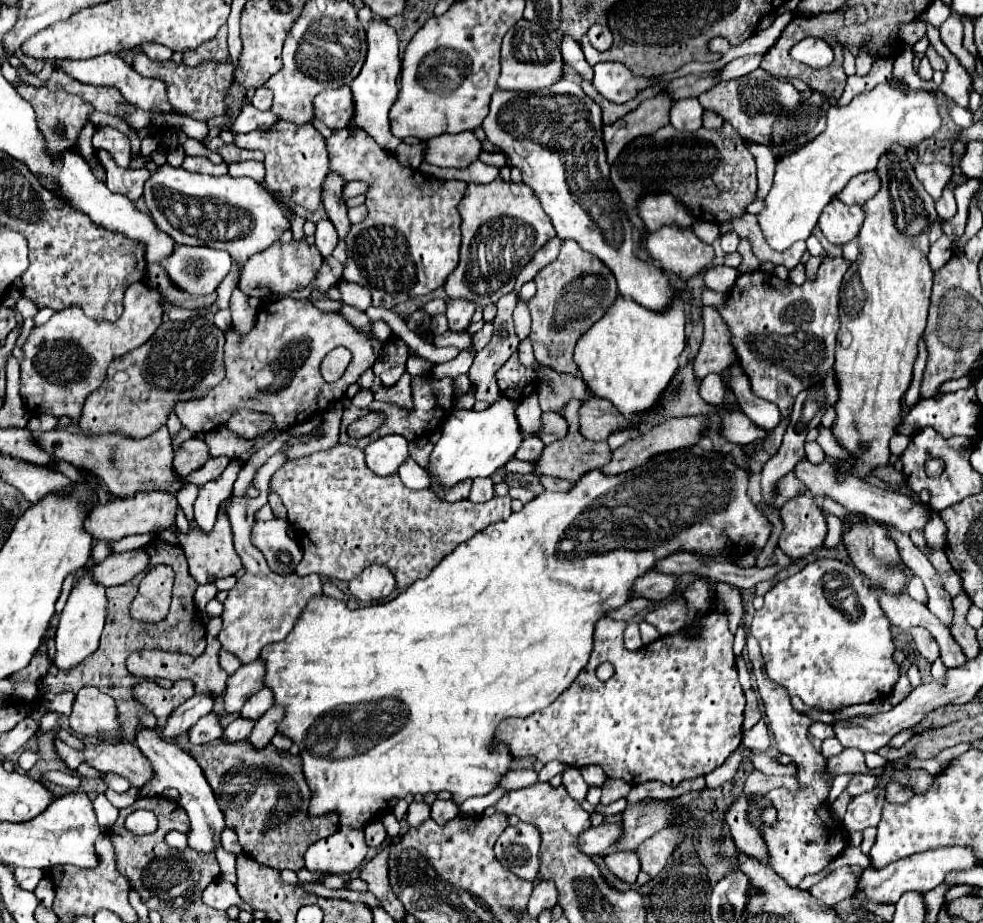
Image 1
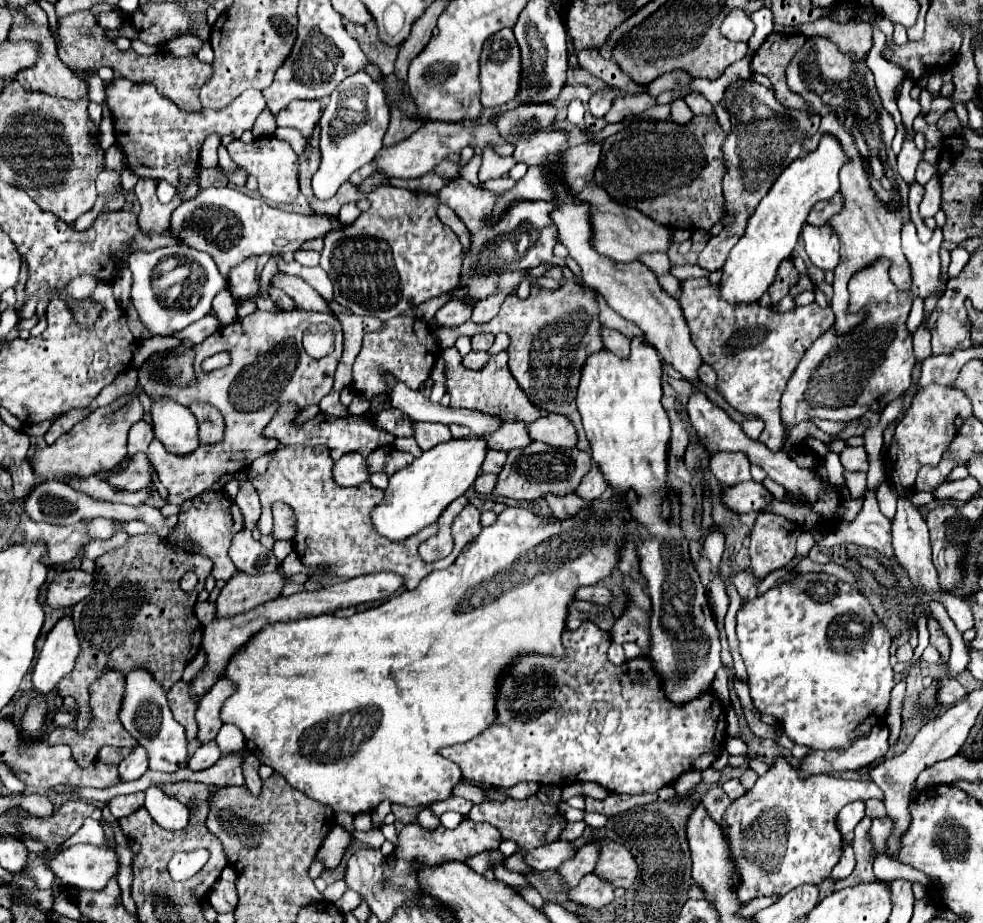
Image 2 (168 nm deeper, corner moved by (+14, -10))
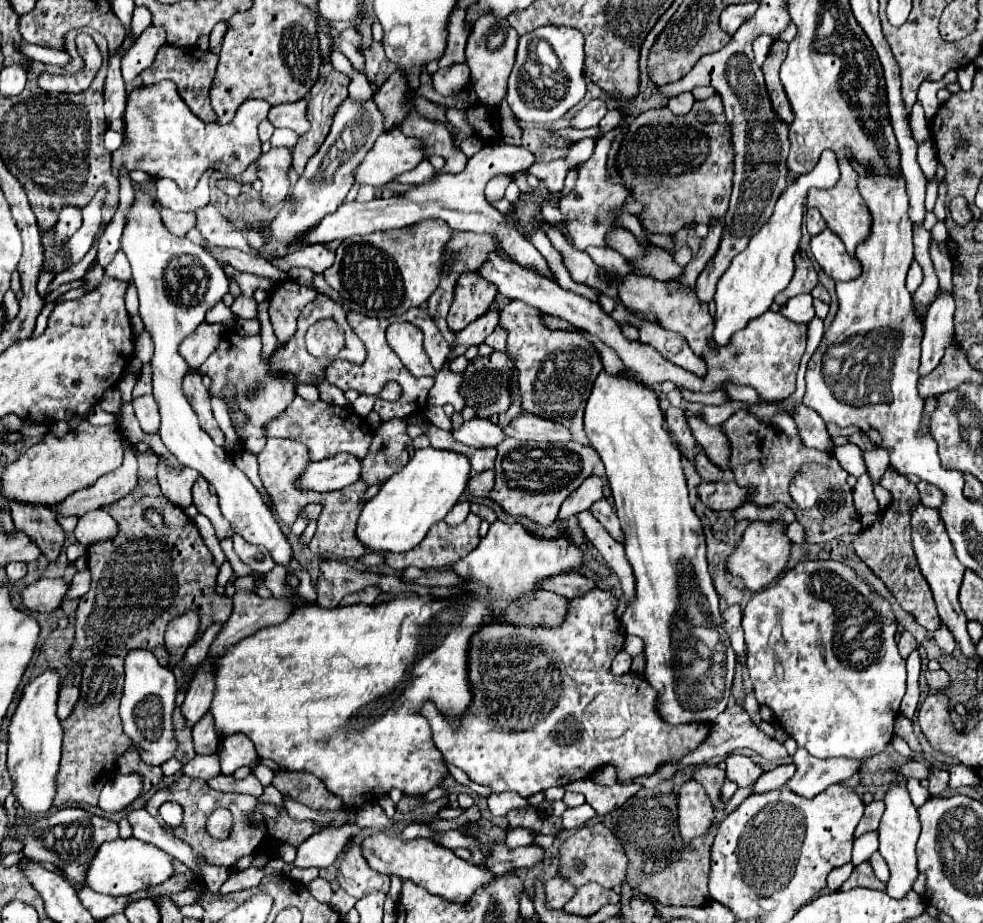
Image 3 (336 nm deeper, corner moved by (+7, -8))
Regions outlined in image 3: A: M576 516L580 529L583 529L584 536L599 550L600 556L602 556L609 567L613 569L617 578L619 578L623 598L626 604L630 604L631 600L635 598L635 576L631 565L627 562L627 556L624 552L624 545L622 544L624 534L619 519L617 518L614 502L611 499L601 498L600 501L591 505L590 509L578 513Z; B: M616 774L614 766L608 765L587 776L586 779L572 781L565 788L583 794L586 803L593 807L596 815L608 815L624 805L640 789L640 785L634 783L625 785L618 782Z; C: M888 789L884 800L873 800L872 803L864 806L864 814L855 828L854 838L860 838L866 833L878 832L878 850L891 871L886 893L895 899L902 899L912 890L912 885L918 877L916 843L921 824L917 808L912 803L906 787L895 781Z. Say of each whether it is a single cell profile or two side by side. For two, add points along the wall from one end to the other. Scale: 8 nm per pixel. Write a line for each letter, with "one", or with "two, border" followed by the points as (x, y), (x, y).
A: two, border (588, 509), (602, 526), (617, 541), (621, 542)
B: two, border (590, 778), (606, 786), (617, 782)
C: two, border (884, 800), (883, 812), (877, 827), (878, 831)

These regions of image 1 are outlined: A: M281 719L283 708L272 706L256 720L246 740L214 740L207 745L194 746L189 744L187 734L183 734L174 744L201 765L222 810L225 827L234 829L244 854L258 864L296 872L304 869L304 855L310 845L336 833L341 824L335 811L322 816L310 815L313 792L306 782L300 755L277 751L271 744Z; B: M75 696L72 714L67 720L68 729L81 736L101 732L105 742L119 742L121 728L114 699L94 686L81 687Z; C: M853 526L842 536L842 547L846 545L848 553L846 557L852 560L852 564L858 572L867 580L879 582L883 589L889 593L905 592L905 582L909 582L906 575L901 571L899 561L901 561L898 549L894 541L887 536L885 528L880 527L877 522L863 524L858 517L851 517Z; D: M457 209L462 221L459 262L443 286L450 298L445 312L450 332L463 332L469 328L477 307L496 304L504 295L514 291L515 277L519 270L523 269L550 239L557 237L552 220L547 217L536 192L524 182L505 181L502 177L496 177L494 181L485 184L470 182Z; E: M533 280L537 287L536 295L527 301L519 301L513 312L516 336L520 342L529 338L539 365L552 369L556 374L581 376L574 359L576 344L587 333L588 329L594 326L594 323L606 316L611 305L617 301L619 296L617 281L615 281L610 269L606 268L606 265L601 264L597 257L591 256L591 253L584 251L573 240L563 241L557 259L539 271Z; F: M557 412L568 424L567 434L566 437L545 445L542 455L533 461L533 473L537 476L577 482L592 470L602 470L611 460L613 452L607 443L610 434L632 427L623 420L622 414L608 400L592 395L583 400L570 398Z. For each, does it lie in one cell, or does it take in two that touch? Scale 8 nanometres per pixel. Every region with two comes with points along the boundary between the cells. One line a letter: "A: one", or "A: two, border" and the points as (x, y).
A: two, border (246, 739), (253, 748), (260, 749), (270, 744)
B: one
C: one
D: two, border (450, 300), (464, 298), (471, 300), (477, 306)
E: two, border (522, 302), (525, 304), (530, 315), (529, 337)
F: two, border (581, 400), (577, 411), (578, 431), (586, 439), (594, 441), (603, 440), (606, 442)

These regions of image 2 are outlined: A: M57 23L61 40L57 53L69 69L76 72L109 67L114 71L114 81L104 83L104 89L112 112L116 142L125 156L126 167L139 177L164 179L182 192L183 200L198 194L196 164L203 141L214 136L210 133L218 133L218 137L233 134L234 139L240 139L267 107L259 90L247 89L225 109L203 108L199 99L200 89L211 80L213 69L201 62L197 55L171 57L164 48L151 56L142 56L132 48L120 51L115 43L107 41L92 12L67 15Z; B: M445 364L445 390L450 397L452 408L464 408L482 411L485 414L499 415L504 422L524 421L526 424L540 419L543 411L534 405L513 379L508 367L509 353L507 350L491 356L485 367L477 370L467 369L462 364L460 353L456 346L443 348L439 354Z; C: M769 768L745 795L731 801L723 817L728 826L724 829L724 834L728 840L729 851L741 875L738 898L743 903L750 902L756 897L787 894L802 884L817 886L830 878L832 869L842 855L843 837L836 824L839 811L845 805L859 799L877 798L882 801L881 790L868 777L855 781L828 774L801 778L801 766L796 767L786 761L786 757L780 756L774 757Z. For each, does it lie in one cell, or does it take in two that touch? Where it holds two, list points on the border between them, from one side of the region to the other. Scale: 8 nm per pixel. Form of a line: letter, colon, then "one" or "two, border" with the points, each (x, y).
A: two, border (116, 77), (125, 77), (134, 82), (148, 82), (160, 94), (186, 111), (203, 108)
B: one
C: one

